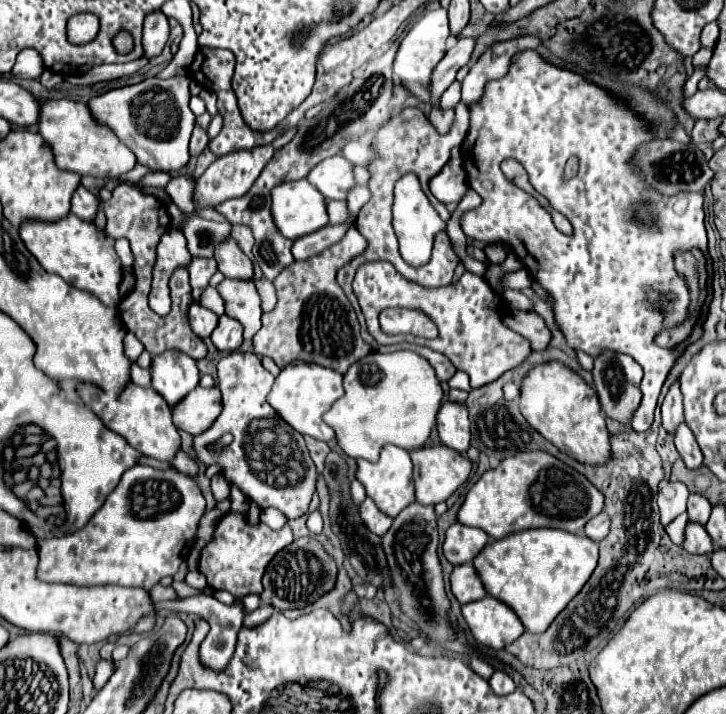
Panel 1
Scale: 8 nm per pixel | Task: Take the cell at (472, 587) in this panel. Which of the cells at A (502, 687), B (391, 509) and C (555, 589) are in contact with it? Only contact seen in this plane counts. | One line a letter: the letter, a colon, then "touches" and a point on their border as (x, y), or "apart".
A: apart
B: apart
C: touches (480, 578)

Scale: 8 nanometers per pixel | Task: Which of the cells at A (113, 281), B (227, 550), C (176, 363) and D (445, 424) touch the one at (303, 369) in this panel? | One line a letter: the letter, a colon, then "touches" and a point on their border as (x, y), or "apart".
A: apart
B: apart
C: apart
D: apart

